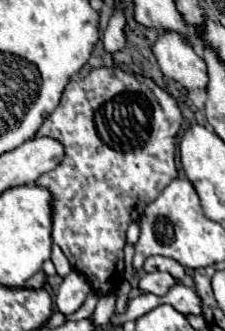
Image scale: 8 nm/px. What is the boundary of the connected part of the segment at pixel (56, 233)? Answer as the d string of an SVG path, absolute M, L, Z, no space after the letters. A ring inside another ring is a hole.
M94 68L86 78L68 82L68 86L64 88L60 104L44 120L42 128L36 132L36 136L52 136L54 140L58 140L64 146L64 158L58 164L58 168L42 174L34 182L36 186L46 188L50 192L50 196L52 196L52 242L62 248L62 252L68 258L72 270L80 272L88 280L88 284L92 286L94 292L108 294L108 292L112 292L114 288L120 286L120 282L124 280L124 240L126 240L128 224L134 218L138 218L140 212L144 212L144 206L154 202L154 198L178 176L178 170L176 170L176 164L174 164L174 154L176 154L176 136L180 132L180 126L182 126L182 110L180 110L176 98L170 96L166 90L162 90L154 80L150 80L146 76L140 76L140 74L124 72L120 68Z

